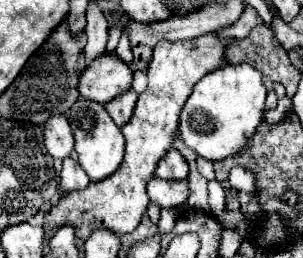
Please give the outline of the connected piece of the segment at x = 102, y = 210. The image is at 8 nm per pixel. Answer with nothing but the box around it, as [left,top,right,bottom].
[44,33,234,241]

